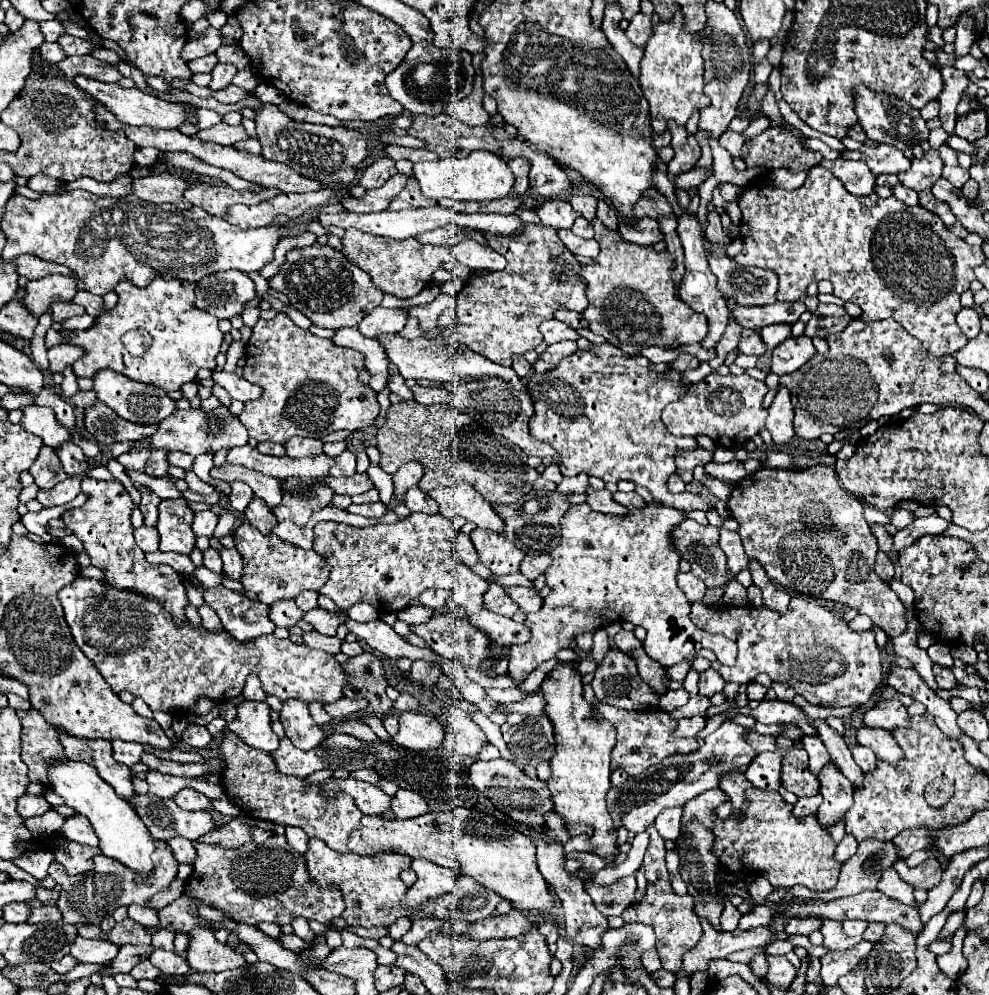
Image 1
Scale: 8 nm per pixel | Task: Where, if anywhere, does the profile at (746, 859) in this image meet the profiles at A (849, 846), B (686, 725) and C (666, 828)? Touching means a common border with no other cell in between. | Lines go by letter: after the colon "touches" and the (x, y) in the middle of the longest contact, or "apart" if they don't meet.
A: touches (834, 856)
B: apart
C: apart

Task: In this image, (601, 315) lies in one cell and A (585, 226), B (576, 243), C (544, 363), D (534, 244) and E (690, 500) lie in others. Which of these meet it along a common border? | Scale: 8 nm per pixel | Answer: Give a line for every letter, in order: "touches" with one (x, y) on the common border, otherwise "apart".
A: touches (593, 229)
B: touches (598, 247)
C: apart
D: touches (584, 288)
E: touches (622, 348)

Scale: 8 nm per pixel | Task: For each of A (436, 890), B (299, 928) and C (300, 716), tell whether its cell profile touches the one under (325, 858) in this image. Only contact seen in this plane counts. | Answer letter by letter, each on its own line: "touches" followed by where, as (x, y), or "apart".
A: touches (401, 901)
B: apart
C: apart

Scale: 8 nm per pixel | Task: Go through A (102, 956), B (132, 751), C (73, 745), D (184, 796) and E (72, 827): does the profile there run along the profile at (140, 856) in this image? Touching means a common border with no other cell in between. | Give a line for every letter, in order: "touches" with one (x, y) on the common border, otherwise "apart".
A: apart
B: apart
C: touches (98, 775)
D: apart
E: touches (91, 826)

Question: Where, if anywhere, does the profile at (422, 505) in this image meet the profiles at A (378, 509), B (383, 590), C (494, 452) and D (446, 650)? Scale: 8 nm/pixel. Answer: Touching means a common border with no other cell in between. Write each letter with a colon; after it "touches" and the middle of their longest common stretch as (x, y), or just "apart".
A: apart
B: touches (425, 512)
C: touches (422, 490)
D: apart

